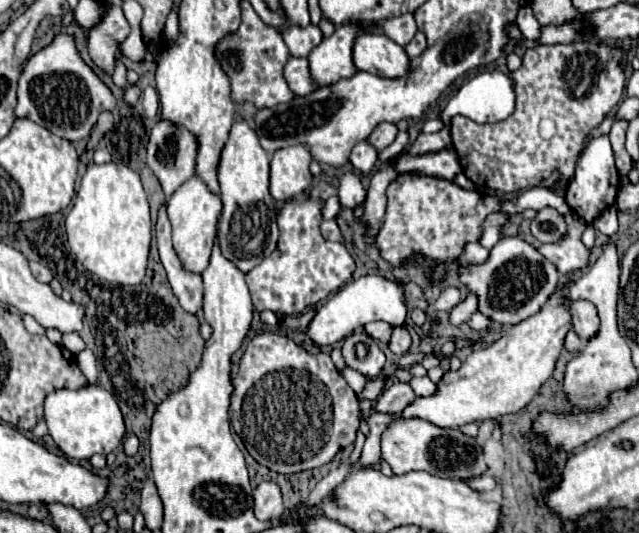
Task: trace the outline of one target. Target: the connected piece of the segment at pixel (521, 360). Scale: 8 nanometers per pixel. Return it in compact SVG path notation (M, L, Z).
M573 280L565 282L563 288L557 288L551 298L547 300L547 304L533 316L529 316L527 320L515 324L509 328L509 332L505 332L495 344L491 346L485 346L481 350L475 350L473 354L469 354L463 362L463 366L457 370L457 372L447 372L443 376L443 380L437 384L439 390L435 396L429 396L429 398L417 398L415 404L409 404L405 410L403 410L403 418L423 418L435 426L441 426L441 428L459 428L461 424L467 424L467 422L483 422L487 418L499 418L503 414L513 414L513 412L519 412L523 410L531 398L539 392L539 388L551 378L553 370L555 370L555 362L563 350L563 342L565 342L565 336L567 332L571 330L571 312L569 312L569 306L571 306L571 300L569 300L569 288L571 288Z

